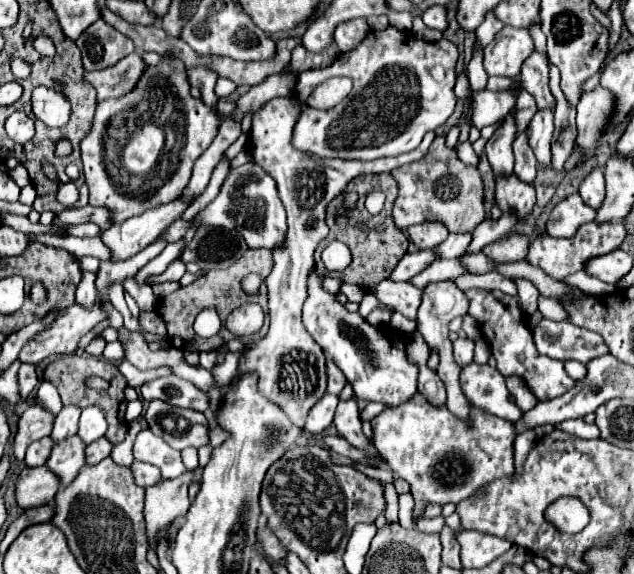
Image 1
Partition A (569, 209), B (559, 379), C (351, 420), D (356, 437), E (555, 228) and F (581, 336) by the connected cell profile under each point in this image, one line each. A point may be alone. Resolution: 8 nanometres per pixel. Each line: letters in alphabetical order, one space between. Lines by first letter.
A E
B
C D
F

